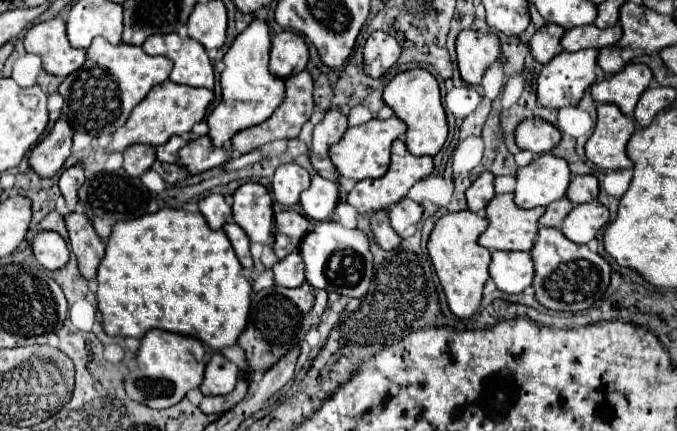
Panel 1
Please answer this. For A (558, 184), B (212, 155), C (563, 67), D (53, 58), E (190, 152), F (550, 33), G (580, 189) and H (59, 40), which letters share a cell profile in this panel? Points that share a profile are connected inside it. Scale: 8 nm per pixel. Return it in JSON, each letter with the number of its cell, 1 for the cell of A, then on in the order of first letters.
{"A":1,"B":2,"C":3,"D":4,"E":2,"F":5,"G":6,"H":4}

